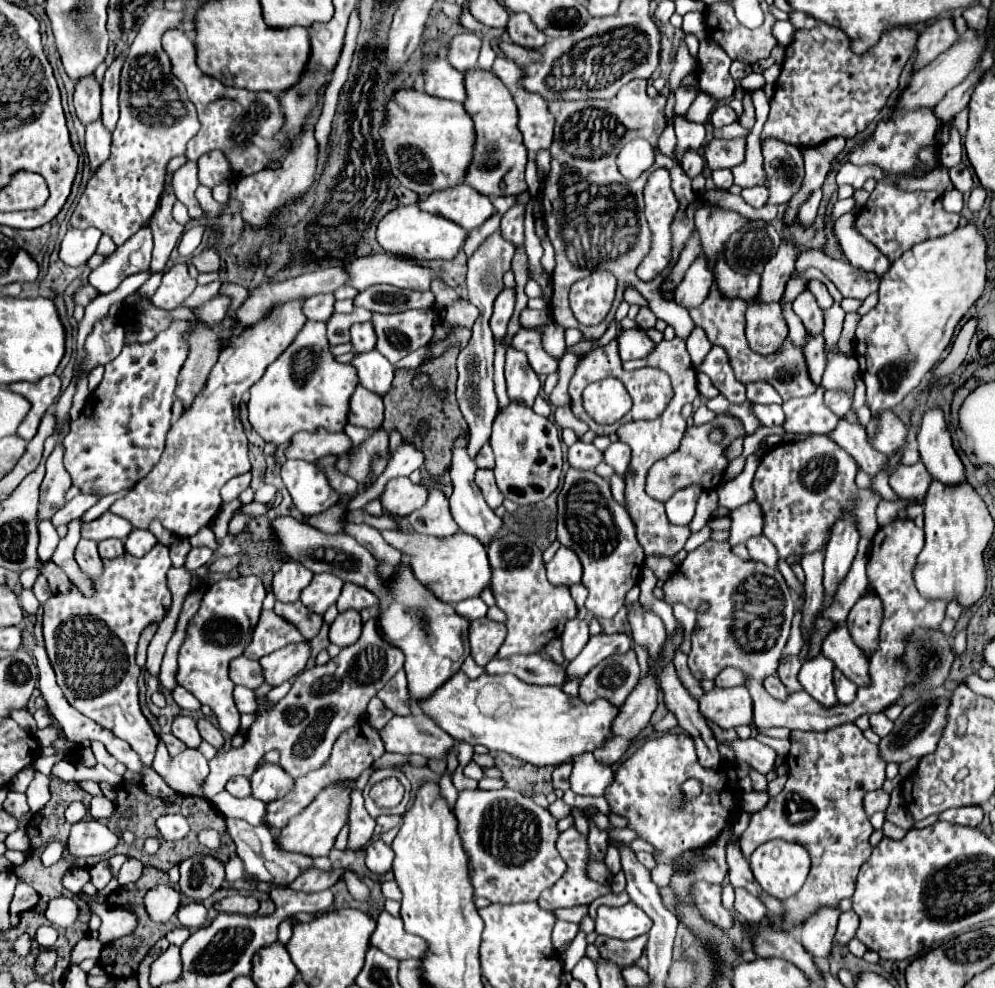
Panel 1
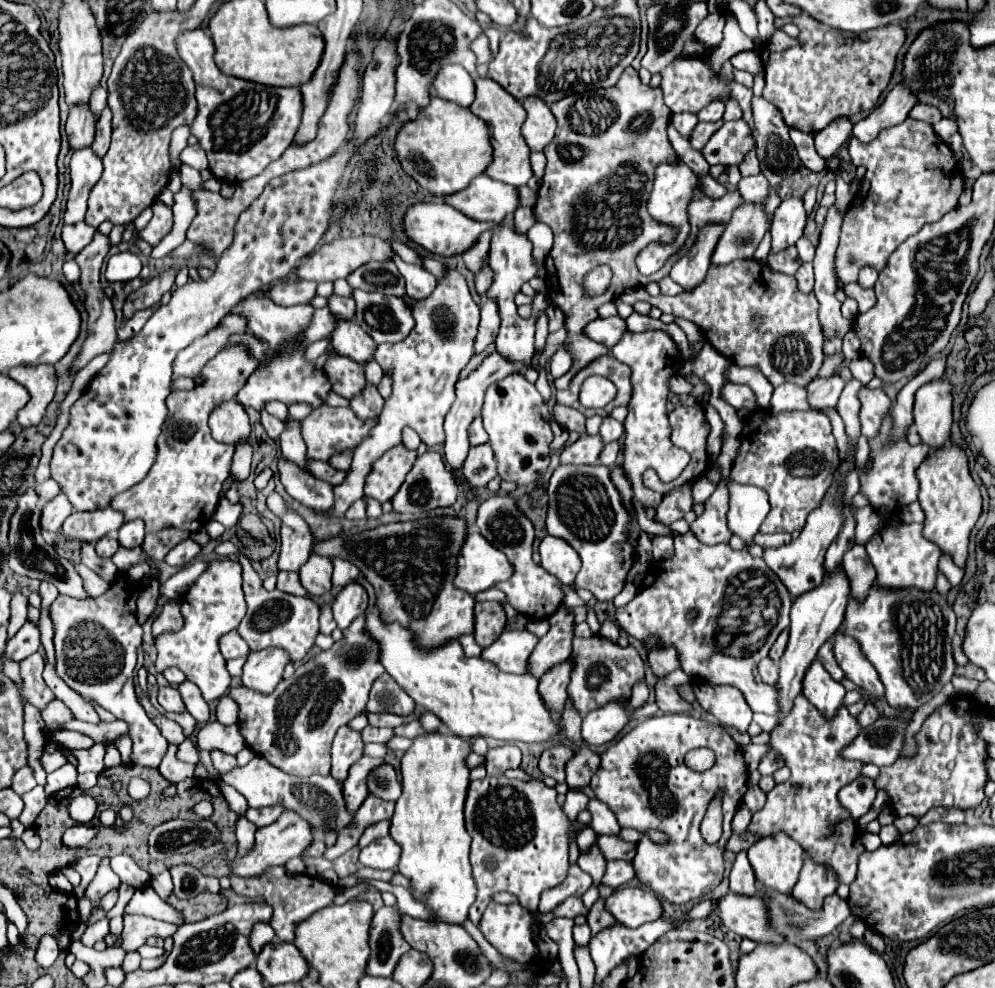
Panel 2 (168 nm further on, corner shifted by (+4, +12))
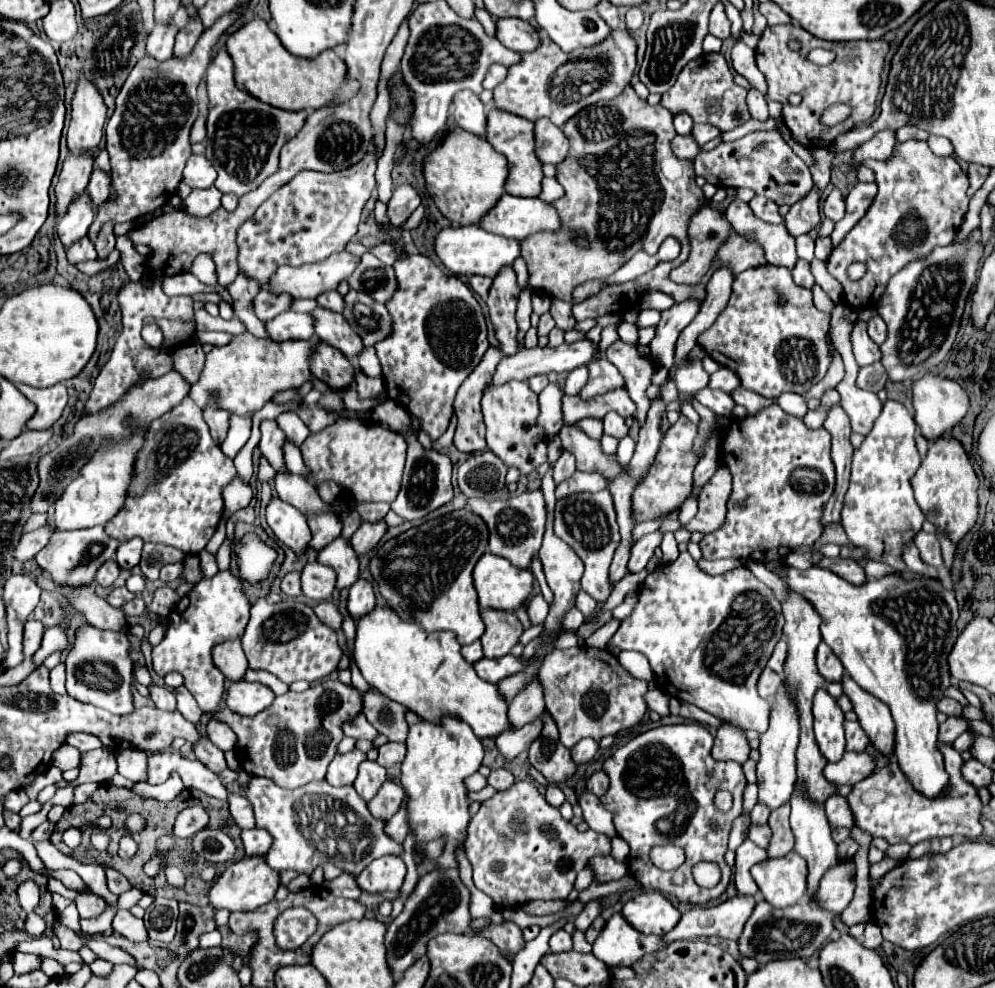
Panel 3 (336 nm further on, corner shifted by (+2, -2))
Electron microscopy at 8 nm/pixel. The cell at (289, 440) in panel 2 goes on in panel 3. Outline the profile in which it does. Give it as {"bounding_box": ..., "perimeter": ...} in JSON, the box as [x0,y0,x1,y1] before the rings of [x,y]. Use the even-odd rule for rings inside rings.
{"bounding_box":[276,412,310,446],"perimeter":[[[284,412],[276,418],[278,426],[286,432],[286,438],[290,438],[294,444],[300,446],[300,442],[306,440],[306,436],[310,434],[310,430],[306,428],[306,424],[298,418],[296,412]]]}

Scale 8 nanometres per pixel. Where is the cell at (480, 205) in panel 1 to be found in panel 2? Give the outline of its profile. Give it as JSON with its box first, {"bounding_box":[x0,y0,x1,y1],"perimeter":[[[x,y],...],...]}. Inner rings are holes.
{"bounding_box":[442,174,518,224],"perimeter":[[[486,174],[476,176],[464,190],[442,196],[442,200],[474,220],[486,220],[494,224],[502,222],[518,208],[516,188],[496,182]]]}

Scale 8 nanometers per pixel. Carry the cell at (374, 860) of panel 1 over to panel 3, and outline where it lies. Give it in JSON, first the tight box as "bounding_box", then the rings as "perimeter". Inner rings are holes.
{"bounding_box":[358,856,406,894],"perimeter":[[[386,856],[366,866],[366,870],[358,876],[358,886],[370,894],[398,892],[402,888],[404,876],[406,876],[406,864],[402,862],[402,858]]]}

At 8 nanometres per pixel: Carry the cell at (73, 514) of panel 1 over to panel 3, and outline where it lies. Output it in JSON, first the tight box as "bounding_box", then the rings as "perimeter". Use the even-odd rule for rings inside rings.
{"bounding_box":[14,526,52,562],"perimeter":[[[42,526],[34,532],[28,532],[20,538],[18,546],[14,548],[14,558],[20,560],[20,562],[28,562],[28,560],[34,560],[34,556],[46,546],[46,542],[50,540],[50,534],[52,534],[52,526]]]}

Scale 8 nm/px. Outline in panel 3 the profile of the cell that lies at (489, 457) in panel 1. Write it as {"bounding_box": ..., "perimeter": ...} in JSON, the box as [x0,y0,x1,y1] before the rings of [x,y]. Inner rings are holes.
{"bounding_box":[454,348,504,454],"perimeter":[[[488,348],[482,362],[474,368],[474,372],[458,388],[458,394],[454,400],[454,412],[458,418],[454,446],[460,452],[470,454],[470,452],[482,452],[486,448],[480,398],[484,394],[484,386],[492,380],[502,356],[504,354],[500,350]]]}

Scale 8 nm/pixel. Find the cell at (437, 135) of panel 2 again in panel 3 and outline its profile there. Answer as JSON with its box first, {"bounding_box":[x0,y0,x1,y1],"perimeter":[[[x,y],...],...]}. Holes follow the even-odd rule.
{"bounding_box":[424,126,508,226],"perimeter":[[[454,126],[450,128],[442,144],[424,160],[424,178],[438,210],[454,226],[480,224],[482,216],[490,212],[504,194],[508,160],[506,156],[496,152],[484,138],[478,138]]]}

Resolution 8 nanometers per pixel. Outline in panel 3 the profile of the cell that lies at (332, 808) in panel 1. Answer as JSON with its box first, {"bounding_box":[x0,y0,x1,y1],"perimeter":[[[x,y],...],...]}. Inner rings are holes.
{"bounding_box":[208,858,280,912],"perimeter":[[[242,858],[232,866],[228,866],[218,876],[218,880],[212,884],[208,892],[208,900],[214,910],[226,908],[228,912],[250,912],[250,910],[256,910],[258,906],[268,904],[274,898],[278,886],[280,886],[278,872],[270,870],[264,858]]]}

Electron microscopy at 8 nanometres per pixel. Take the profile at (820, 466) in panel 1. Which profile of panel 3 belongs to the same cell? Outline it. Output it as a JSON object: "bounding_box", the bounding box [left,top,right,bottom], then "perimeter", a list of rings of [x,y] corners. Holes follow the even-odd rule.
{"bounding_box":[692,398,834,562],"perimeter":[[[692,398],[692,406],[700,414],[698,436],[692,446],[694,454],[702,458],[706,440],[712,434],[720,434],[720,462],[730,470],[734,480],[724,526],[706,534],[700,542],[704,558],[738,558],[742,562],[750,558],[756,562],[772,562],[786,558],[793,546],[812,546],[822,534],[822,510],[834,492],[830,434],[822,428],[806,428],[800,418],[786,414],[778,404],[742,420],[732,418],[726,430],[718,426],[718,416],[696,398]]]}

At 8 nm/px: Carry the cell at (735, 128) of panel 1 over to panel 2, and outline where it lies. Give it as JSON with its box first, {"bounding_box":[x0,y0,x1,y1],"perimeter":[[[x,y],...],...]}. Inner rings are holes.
{"bounding_box":[690,120,724,150],"perimeter":[[[718,120],[718,122],[698,122],[698,126],[694,128],[692,136],[690,136],[690,144],[694,150],[702,150],[704,144],[708,142],[708,138],[724,126],[724,120]]]}

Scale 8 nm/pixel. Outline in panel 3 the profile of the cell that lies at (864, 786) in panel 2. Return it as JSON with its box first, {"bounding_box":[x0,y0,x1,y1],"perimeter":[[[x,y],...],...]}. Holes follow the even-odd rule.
{"bounding_box":[824,794,854,828],"perimeter":[[[832,794],[826,798],[824,802],[824,810],[826,810],[826,818],[830,822],[830,826],[838,828],[852,828],[854,826],[854,818],[850,818],[850,810],[846,806],[846,798]]]}

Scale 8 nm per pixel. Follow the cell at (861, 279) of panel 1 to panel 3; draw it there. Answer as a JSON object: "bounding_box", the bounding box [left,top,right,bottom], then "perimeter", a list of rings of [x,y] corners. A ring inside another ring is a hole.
{"bounding_box":[868,316,886,344],"perimeter":[[[874,316],[870,322],[868,322],[868,334],[870,338],[876,342],[876,344],[882,344],[886,340],[886,324],[880,316]]]}

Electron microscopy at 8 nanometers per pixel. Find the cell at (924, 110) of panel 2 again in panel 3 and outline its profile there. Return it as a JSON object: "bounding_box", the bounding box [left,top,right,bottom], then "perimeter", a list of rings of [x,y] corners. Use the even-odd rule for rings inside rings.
{"bounding_box":[896,126,926,142],"perimeter":[[[904,126],[896,132],[896,140],[898,142],[904,142],[904,140],[910,140],[910,138],[918,138],[918,140],[926,140],[926,132],[920,132],[916,126]]]}

